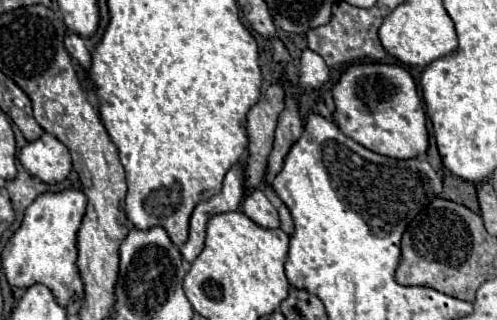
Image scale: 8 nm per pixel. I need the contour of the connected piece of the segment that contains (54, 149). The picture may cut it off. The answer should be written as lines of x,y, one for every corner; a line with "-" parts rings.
51,134
25,144
19,152
19,162
31,176
51,186
63,182
71,172
69,150

